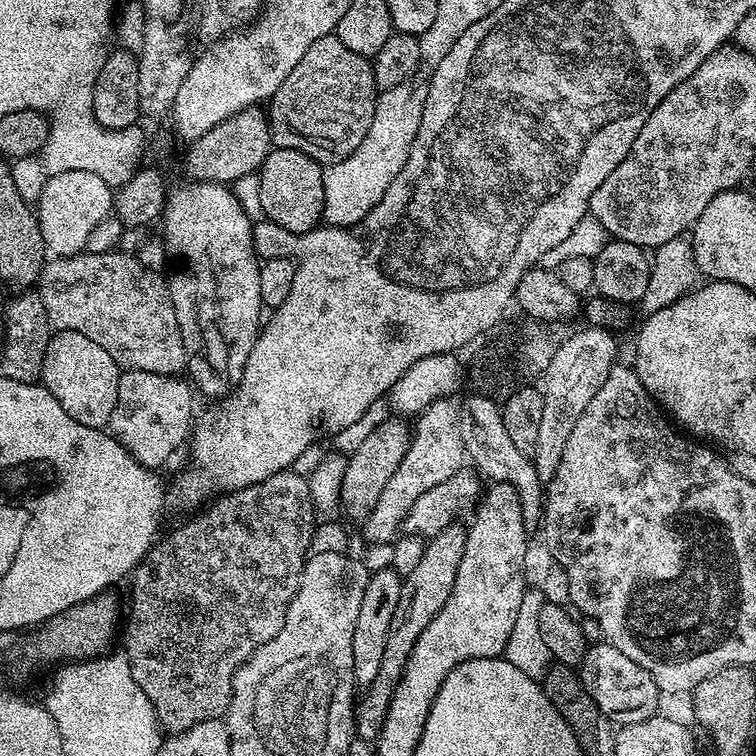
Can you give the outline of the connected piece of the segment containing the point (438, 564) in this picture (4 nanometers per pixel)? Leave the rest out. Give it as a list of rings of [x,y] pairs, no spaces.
[[[457,522],[446,526],[437,536],[425,543],[422,558],[418,558],[418,566],[403,577],[402,598],[398,598],[398,607],[394,610],[394,618],[390,622],[390,635],[386,638],[386,650],[382,654],[382,663],[374,682],[359,697],[356,710],[355,735],[368,742],[375,741],[382,730],[382,722],[386,722],[386,710],[390,710],[390,698],[398,686],[406,662],[410,658],[410,650],[414,650],[414,642],[418,642],[418,634],[430,626],[434,614],[446,606],[446,598],[450,598],[450,590],[454,590],[454,582],[458,578],[458,564],[462,562],[462,550],[466,550],[468,529]]]

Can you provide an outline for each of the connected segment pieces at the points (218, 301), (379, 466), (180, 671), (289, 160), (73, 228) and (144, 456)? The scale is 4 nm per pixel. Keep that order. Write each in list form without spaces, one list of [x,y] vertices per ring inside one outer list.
[[[202,180],[185,183],[181,188],[173,187],[167,193],[162,213],[162,239],[170,261],[166,283],[188,355],[187,375],[198,389],[199,395],[201,392],[204,396],[212,396],[211,398],[223,398],[238,386],[246,358],[250,358],[250,350],[254,350],[254,342],[262,327],[262,305],[258,290],[261,261],[252,245],[254,220],[247,216],[246,210],[227,183]]]
[[[390,416],[371,432],[356,451],[349,453],[343,472],[340,508],[350,519],[362,522],[368,518],[370,510],[386,488],[386,483],[390,482],[391,475],[398,470],[399,463],[405,458],[410,440],[409,423],[401,417]]]
[[[296,470],[270,474],[270,478],[254,486],[246,486],[237,492],[215,497],[207,507],[197,511],[193,516],[196,517],[186,521],[181,528],[174,529],[165,540],[163,537],[148,551],[147,562],[141,563],[138,570],[131,573],[132,597],[129,598],[128,604],[126,600],[126,619],[122,624],[122,640],[124,636],[122,651],[130,662],[130,674],[134,674],[134,682],[142,686],[142,694],[150,698],[150,706],[154,706],[156,711],[156,721],[168,734],[185,732],[198,722],[219,720],[227,713],[232,697],[234,674],[262,645],[270,642],[270,638],[274,638],[278,630],[282,630],[282,622],[286,622],[286,610],[290,610],[290,602],[300,588],[304,562],[309,557],[313,529],[318,520],[317,513],[312,507],[307,479],[303,475],[300,477]]]
[[[273,147],[258,171],[263,215],[285,230],[302,234],[324,219],[324,168],[293,148]]]
[[[70,170],[48,176],[36,201],[36,213],[45,249],[55,257],[79,255],[88,245],[92,232],[113,211],[114,192],[89,171]]]
[[[133,368],[121,371],[118,378],[118,402],[114,402],[114,414],[110,414],[110,422],[108,423],[112,437],[142,466],[153,470],[163,469],[163,464],[183,444],[185,447],[186,441],[189,439],[194,423],[192,392],[194,396],[193,385],[180,376],[150,374],[146,370],[134,370]]]

